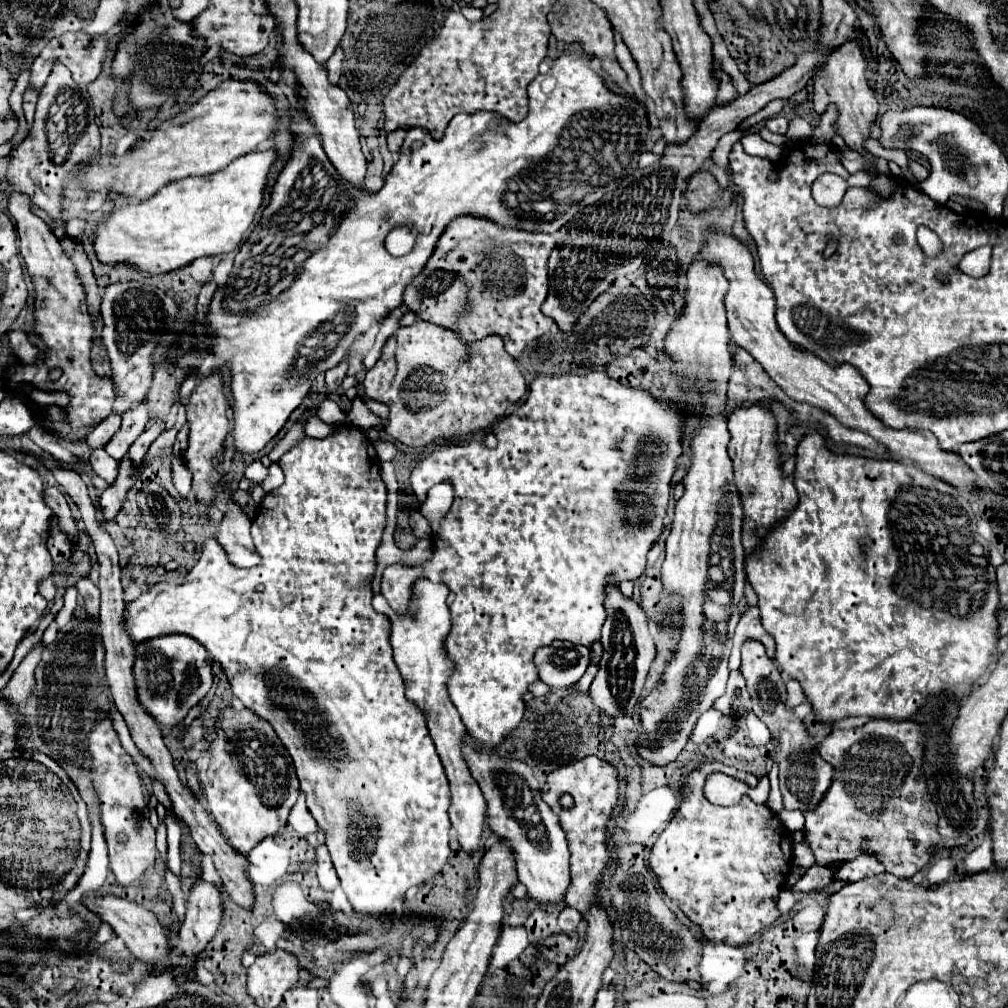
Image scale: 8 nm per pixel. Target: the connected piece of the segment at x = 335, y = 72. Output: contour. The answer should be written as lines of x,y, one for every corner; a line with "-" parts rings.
336,47
334,55
326,61
330,83
338,83
338,79
342,75
342,61
344,61
344,51
342,51
342,47

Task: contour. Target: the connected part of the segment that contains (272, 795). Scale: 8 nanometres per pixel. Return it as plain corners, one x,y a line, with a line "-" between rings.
230,707
218,719
216,729
218,729
218,735
214,737
214,751
212,751
212,761
210,761
208,779
206,779
206,795
208,795
212,815
230,837
230,845
242,855
246,855
258,841
262,841
268,835
274,835
282,825
286,825
288,813
292,805
296,803
300,783
298,783
290,755
286,753
278,737
272,733
268,723
264,723
252,711
248,709
234,711

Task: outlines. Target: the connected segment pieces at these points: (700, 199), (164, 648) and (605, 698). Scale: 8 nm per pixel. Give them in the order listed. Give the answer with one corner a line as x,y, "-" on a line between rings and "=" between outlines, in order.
698,171
690,177
688,187
684,191
684,197
688,201
688,207
692,213
698,213
708,207
722,207
732,199
732,191
722,191
708,171
=
160,635
150,643
138,643
132,675
136,681
138,703
160,725
176,727
212,687
212,659
206,647
186,635
=
610,577
606,585
606,621
602,625
604,657
600,671
590,685
592,703
604,713
634,713
646,683
648,669
656,657
656,645
648,629
648,617
640,603
622,595
620,585

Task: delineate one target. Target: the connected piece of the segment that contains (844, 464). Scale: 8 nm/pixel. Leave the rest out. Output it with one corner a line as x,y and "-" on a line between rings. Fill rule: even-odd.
816,431
804,435
798,443
794,483
798,491
798,505
784,521
760,537
756,549
746,555
744,567
746,579
758,595
762,627
776,641
776,663
786,675
800,681
804,697
810,701
816,719
822,723
850,717
906,721
920,711
930,695
950,695
952,699
970,697
982,677
990,673
992,663
998,661
1000,627
996,613
1000,595
996,585
996,567
990,563
988,551
984,549
986,541
978,535
978,521
972,521
974,511
970,509
968,499
956,487
942,479
934,479
916,467
902,465
898,461
832,453
826,447
826,439

